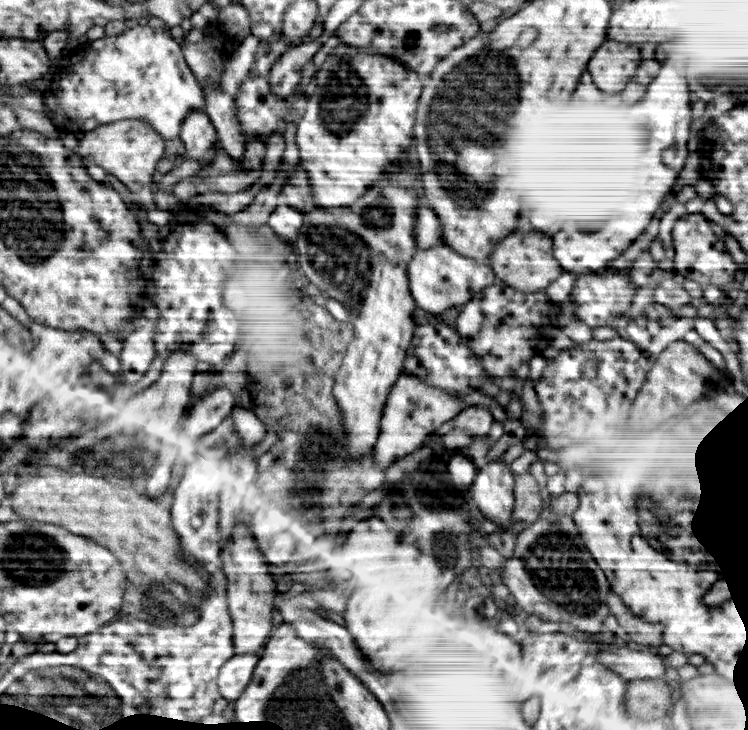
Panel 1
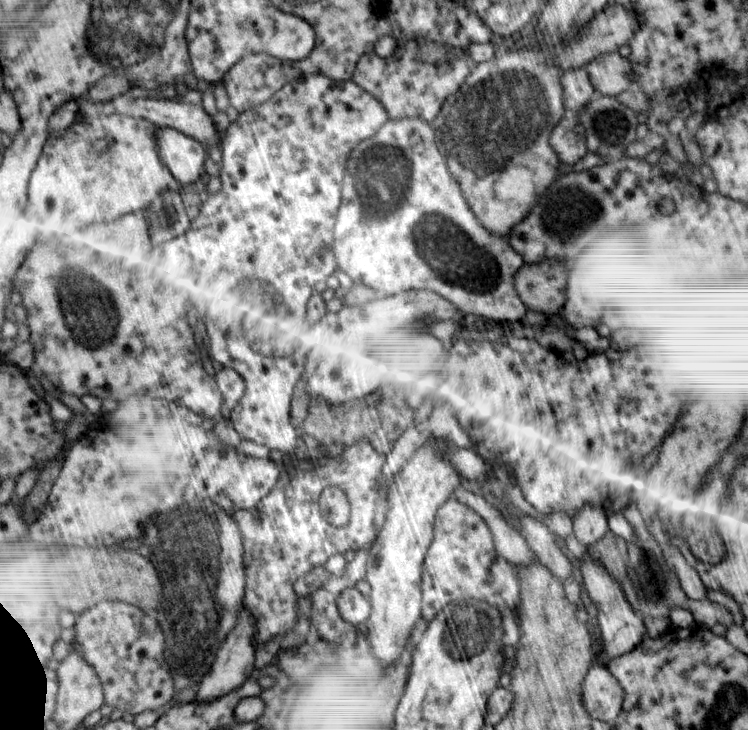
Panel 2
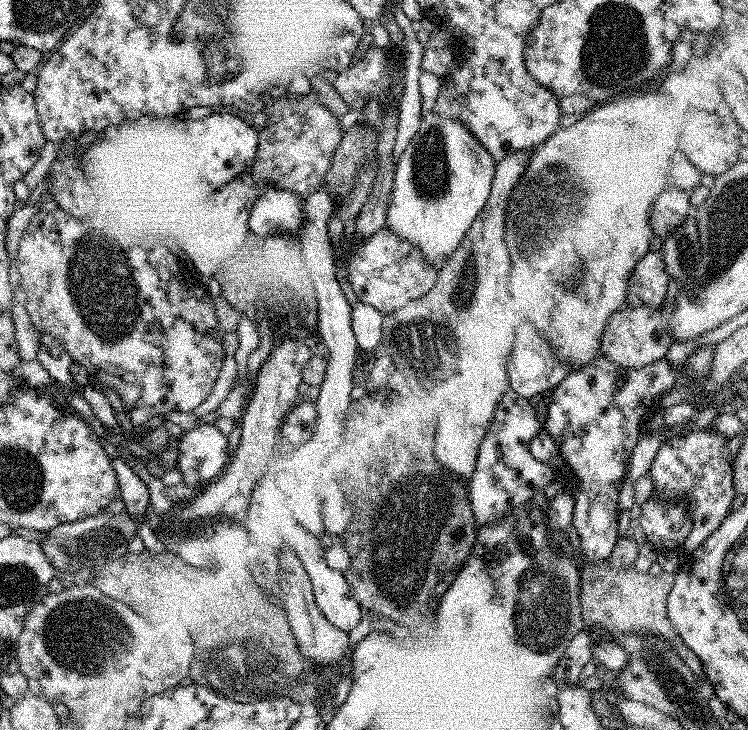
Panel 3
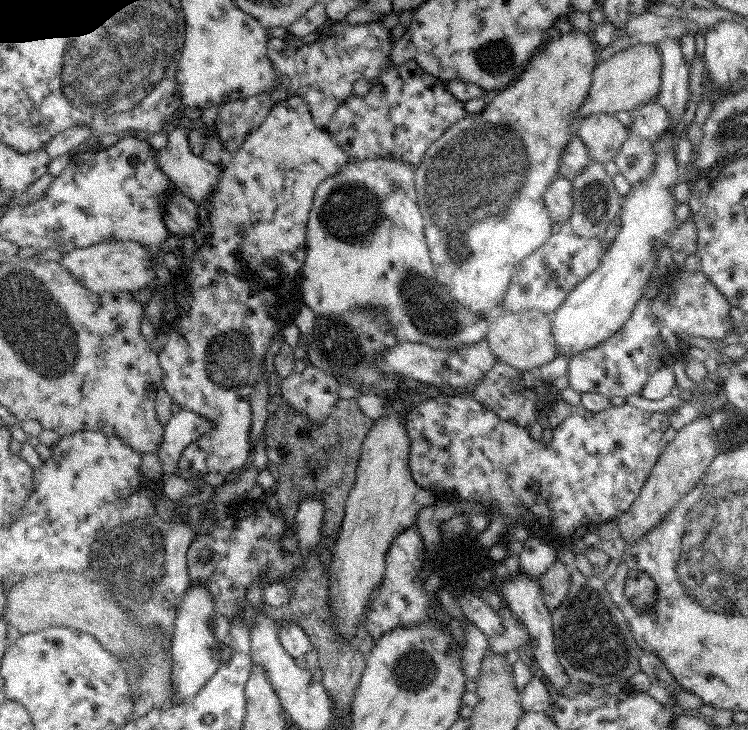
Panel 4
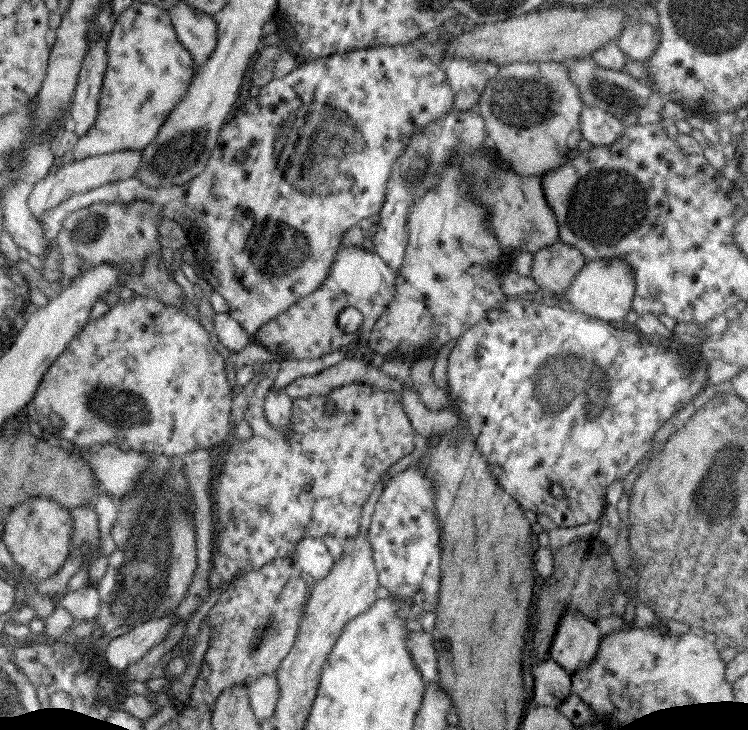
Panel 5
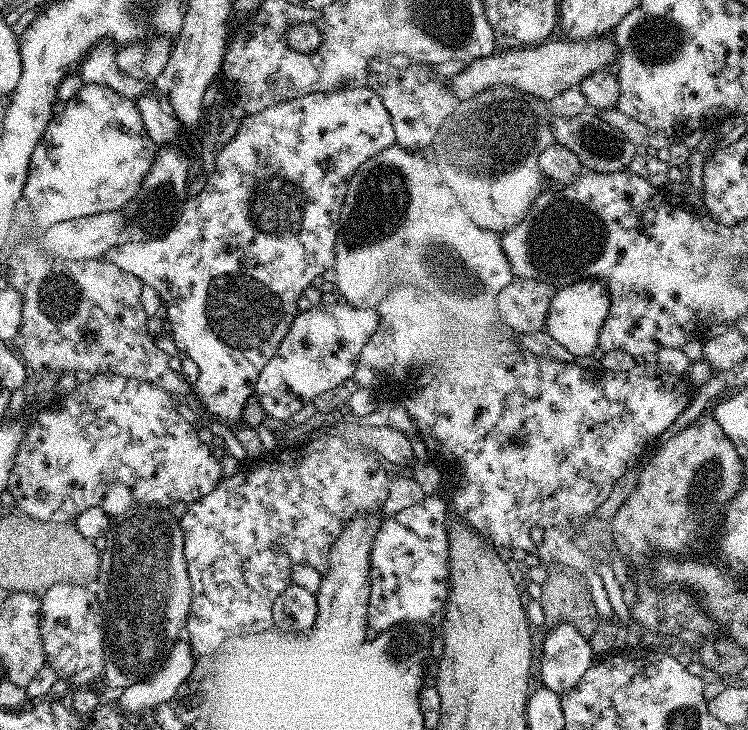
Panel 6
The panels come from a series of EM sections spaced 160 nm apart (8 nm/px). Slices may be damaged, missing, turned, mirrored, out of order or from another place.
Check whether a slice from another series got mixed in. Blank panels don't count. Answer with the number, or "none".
none

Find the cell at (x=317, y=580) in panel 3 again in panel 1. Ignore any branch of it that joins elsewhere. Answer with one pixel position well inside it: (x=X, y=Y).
(x=276, y=545)

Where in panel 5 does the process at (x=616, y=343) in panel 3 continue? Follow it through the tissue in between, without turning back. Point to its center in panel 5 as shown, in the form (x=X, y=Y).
(x=556, y=268)

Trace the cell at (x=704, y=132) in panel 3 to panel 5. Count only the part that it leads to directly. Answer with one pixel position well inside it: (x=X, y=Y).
(x=639, y=40)

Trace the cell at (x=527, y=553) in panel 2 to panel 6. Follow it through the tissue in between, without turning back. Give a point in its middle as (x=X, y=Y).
(x=404, y=493)

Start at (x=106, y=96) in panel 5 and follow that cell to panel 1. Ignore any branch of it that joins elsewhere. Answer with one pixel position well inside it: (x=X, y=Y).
(x=141, y=75)

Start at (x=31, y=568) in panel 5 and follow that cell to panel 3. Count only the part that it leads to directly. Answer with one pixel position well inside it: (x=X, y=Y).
(x=34, y=719)

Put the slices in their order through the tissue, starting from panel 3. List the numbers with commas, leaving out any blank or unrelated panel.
3, 1, 4, 2, 6, 5

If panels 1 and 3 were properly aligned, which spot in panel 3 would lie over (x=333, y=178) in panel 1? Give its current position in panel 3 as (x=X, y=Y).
(x=409, y=266)

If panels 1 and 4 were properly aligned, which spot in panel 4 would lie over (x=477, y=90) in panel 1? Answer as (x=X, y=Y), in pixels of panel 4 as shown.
(x=477, y=172)

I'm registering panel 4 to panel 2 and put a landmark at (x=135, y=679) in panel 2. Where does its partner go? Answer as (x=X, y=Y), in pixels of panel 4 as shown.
(x=69, y=707)

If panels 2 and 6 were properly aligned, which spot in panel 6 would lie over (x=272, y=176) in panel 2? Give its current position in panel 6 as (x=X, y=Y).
(x=274, y=175)

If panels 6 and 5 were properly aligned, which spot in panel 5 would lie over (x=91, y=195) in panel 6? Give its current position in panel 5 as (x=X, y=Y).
(x=138, y=126)

